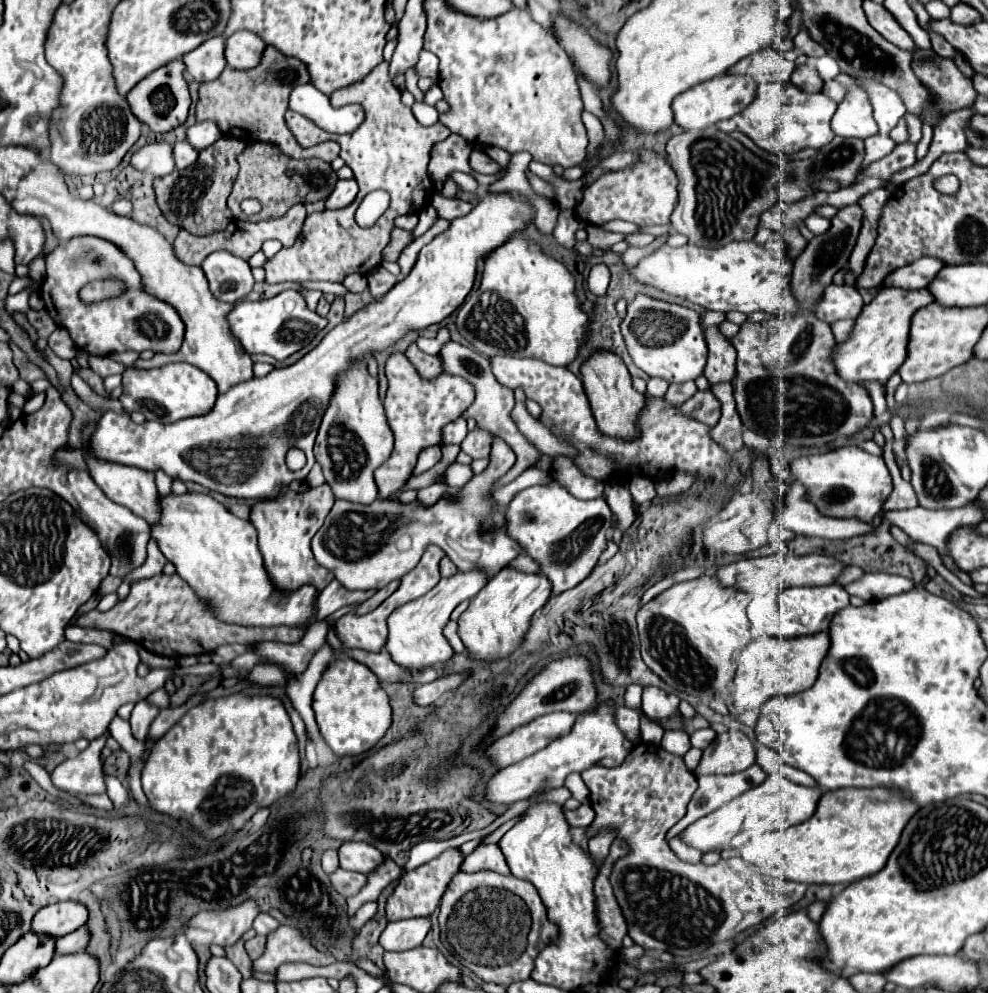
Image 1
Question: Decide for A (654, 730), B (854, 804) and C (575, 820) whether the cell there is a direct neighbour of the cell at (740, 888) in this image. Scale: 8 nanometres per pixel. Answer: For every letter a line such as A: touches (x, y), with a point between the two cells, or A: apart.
A: touches (650, 743)
B: touches (770, 875)
C: touches (594, 815)

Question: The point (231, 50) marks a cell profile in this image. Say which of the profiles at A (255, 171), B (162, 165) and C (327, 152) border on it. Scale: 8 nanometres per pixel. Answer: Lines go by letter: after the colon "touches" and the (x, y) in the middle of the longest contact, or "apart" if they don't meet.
A: apart
B: apart
C: touches (249, 68)

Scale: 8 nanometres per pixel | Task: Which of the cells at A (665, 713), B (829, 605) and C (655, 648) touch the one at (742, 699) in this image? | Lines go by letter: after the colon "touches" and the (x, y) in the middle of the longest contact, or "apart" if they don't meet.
A: apart
B: touches (811, 634)
C: touches (735, 670)

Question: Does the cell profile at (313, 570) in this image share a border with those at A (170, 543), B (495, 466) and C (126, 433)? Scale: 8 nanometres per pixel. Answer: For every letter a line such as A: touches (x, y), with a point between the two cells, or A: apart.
A: touches (268, 571)
B: touches (312, 539)
C: touches (272, 495)

